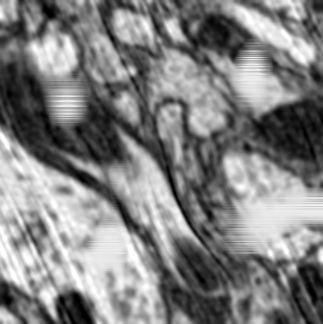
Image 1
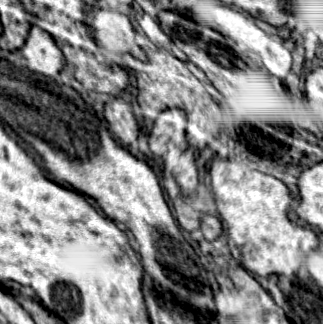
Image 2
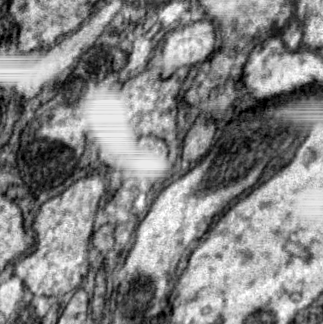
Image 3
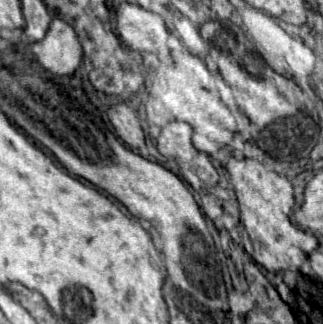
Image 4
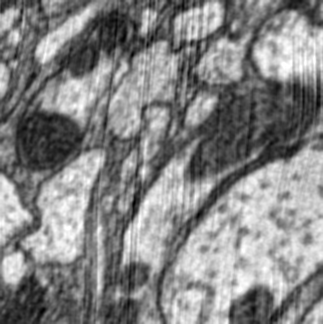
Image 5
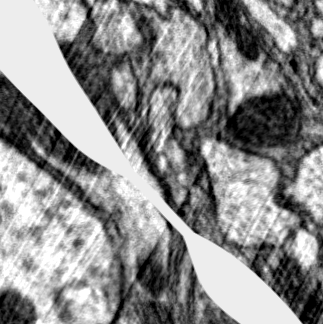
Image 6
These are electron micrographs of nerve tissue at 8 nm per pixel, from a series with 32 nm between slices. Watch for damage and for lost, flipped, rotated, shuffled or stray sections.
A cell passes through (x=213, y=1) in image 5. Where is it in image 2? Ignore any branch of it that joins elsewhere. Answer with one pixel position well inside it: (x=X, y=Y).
(x=116, y=34)

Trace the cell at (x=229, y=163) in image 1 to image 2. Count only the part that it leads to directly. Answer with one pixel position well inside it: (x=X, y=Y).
(x=254, y=201)

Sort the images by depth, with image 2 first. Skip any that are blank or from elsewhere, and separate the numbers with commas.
2, 4, 1, 3, 6, 5

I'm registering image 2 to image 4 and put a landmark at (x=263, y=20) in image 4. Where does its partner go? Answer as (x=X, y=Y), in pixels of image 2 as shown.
(x=231, y=15)

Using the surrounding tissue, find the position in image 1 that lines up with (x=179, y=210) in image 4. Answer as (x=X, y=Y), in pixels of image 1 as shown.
(x=169, y=218)

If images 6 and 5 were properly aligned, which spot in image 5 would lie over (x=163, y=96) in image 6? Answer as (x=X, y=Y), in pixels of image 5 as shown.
(x=157, y=114)

